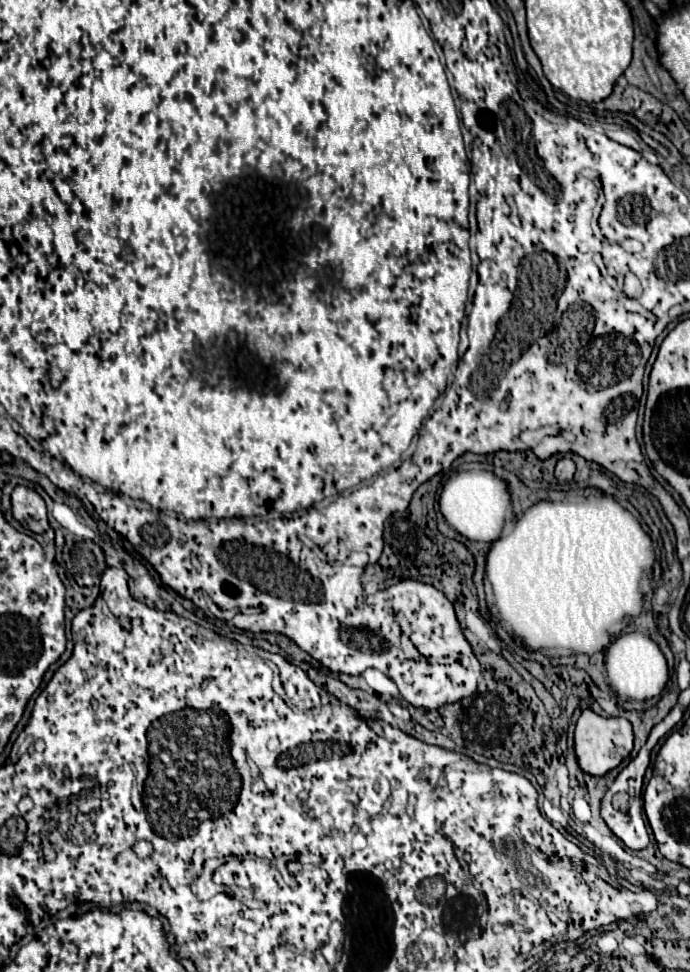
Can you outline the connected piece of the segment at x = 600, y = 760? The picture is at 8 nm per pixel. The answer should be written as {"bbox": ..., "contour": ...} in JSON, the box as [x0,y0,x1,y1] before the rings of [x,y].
{"bbox":[576,709,634,775],"contour":[[[584,709],[576,723],[576,757],[582,771],[590,775],[606,775],[610,769],[618,767],[634,749],[632,723],[624,717],[600,717],[592,709]]]}

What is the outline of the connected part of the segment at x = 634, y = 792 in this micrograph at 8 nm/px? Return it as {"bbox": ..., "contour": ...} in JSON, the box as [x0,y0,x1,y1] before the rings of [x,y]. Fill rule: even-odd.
{"bbox":[602,771,650,849],"contour":[[[628,771],[626,775],[620,773],[602,799],[602,817],[612,833],[620,837],[628,849],[646,849],[650,837],[642,819],[642,779],[628,775]],[[620,791],[628,793],[628,811],[618,811],[610,803]]]}

